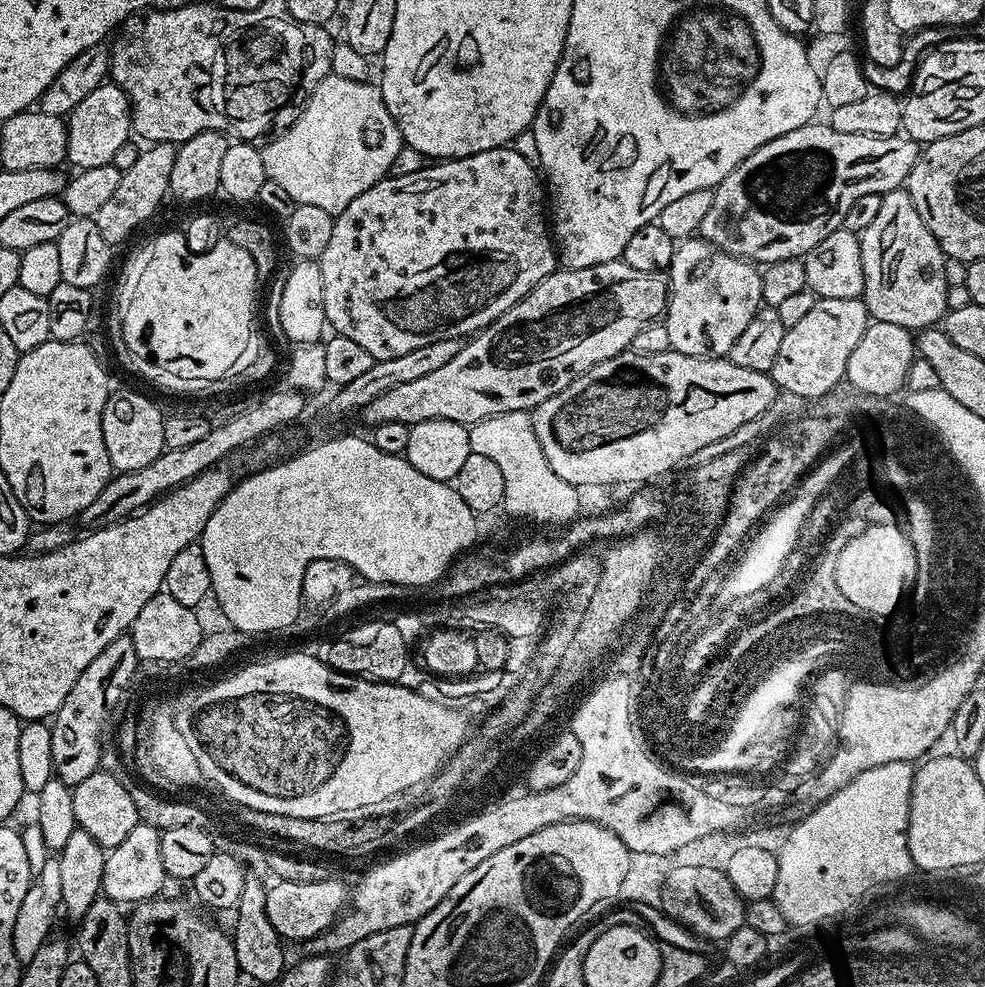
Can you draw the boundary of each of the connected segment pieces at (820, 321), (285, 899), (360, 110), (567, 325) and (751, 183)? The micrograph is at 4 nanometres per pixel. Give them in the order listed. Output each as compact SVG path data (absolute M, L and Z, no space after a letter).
M859 296L816 299L812 309L795 326L784 330L782 347L770 373L777 389L800 394L809 402L827 396L845 379L850 354L854 354L854 346L862 342L869 323L868 307Z
M280 878L275 883L265 894L266 914L277 934L288 942L312 940L318 933L325 932L336 923L350 900L349 889L344 889L343 882L336 878L318 882L296 882Z
M328 75L292 122L277 140L269 139L269 144L263 145L264 175L278 182L297 204L318 206L334 218L358 194L366 194L370 186L388 176L391 163L405 145L386 110L379 83L368 80Z
M623 258L585 268L564 268L551 272L513 308L506 310L487 328L475 333L465 343L463 350L446 362L446 366L426 374L426 378L402 382L402 386L394 386L394 390L378 394L378 398L364 408L362 419L368 426L384 422L413 425L427 420L449 420L471 426L494 414L528 412L546 402L546 398L566 390L570 382L578 379L583 372L589 372L598 362L606 362L606 358L629 351L634 334L638 334L638 330L647 324L659 321L667 313L669 291L668 278L663 271L646 273L634 270Z
M819 122L804 124L798 130L790 130L790 134L782 134L782 138L774 138L770 142L758 146L758 150L754 150L754 154L746 157L722 183L716 185L714 203L711 204L706 218L702 218L699 235L706 243L713 244L720 252L737 256L739 260L746 260L749 264L767 266L777 264L783 260L799 260L807 252L814 250L814 246L818 246L818 242L822 242L822 238L826 238L828 235L834 234L834 230L844 227L846 210L850 210L850 206L854 206L854 202L858 202L858 198L866 198L866 194L883 196L884 193L892 192L895 188L901 187L907 181L914 162L920 156L920 149L921 145L917 141L909 140L907 135L904 134L895 136L842 134L842 130L834 130L831 123L828 122L824 122L824 124L819 124Z

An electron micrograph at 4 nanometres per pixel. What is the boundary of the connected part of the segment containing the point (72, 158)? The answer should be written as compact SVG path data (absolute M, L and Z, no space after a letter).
M105 82L98 86L74 106L74 110L66 117L68 125L68 159L73 169L97 168L112 163L114 154L124 143L130 140L132 130L132 104L128 101L128 95L111 82Z

